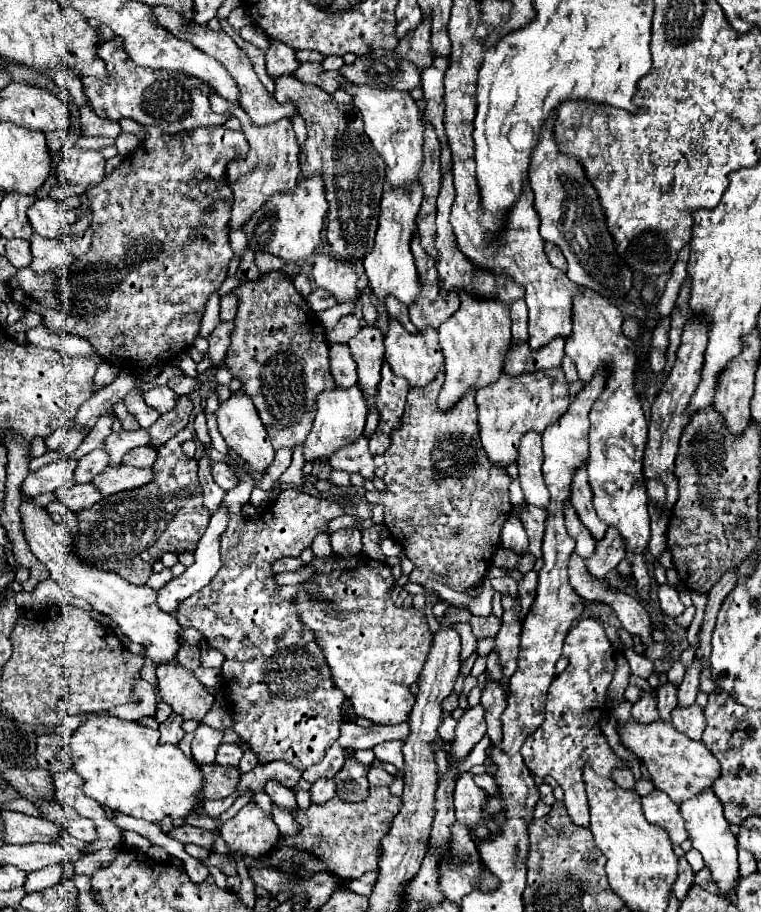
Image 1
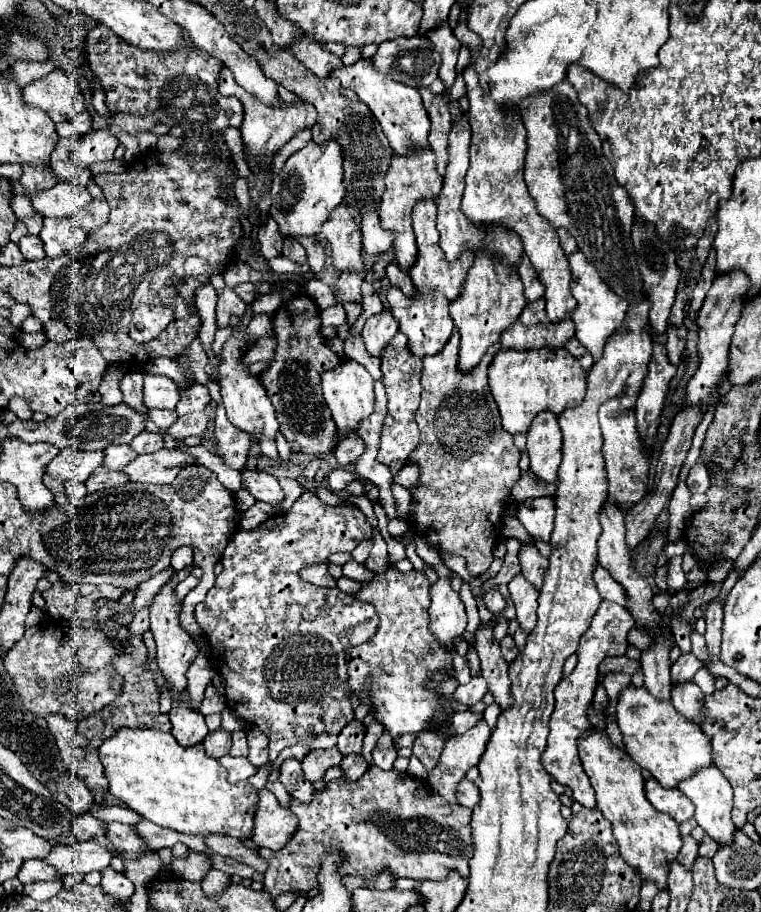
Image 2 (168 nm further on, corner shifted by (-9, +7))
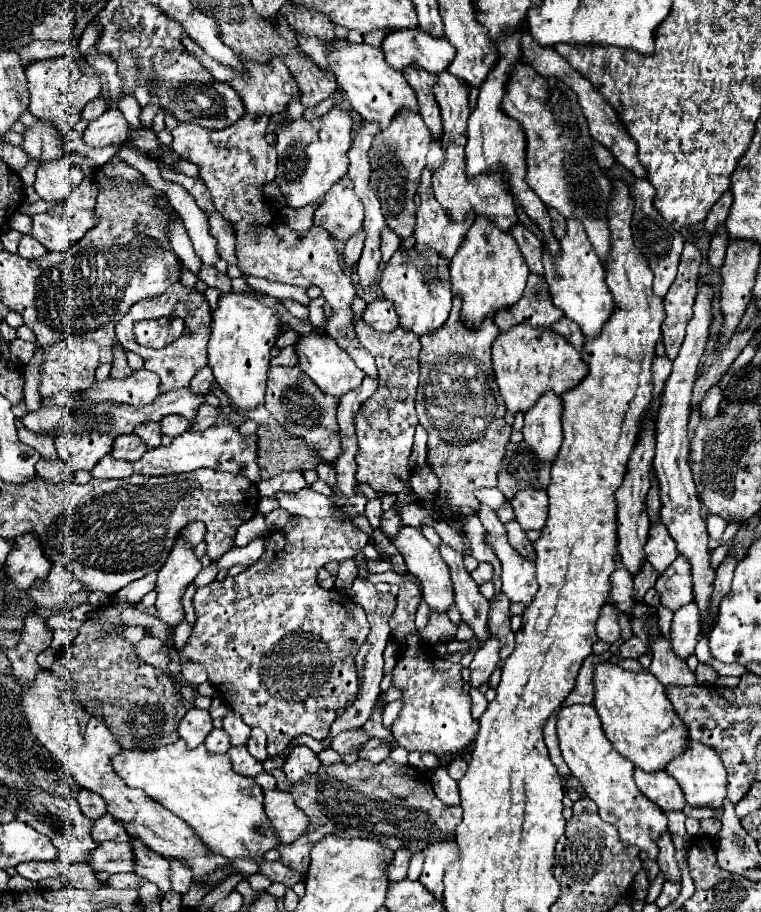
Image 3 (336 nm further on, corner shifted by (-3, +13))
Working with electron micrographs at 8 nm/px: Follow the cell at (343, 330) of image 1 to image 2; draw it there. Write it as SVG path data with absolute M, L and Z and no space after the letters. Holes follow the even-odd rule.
M343 272L339 276L339 280L335 282L335 298L339 301L361 301L361 285L363 283L363 278L353 274L353 272Z

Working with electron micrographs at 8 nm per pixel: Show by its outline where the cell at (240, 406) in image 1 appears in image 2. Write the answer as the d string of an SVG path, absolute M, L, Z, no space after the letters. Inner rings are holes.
M235 332L223 346L221 350L221 366L219 366L219 386L221 386L221 398L227 410L227 418L233 426L239 430L245 430L253 440L263 440L263 438L275 438L279 432L279 424L275 418L275 408L271 400L267 398L265 388L259 384L257 376L251 376L247 366L241 364L241 352L247 348L243 340L245 332Z

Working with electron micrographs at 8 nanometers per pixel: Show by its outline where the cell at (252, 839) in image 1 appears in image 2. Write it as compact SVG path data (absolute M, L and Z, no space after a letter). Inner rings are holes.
M259 790L259 804L255 810L253 844L279 850L291 838L297 828L297 818L279 806L277 798L269 790Z

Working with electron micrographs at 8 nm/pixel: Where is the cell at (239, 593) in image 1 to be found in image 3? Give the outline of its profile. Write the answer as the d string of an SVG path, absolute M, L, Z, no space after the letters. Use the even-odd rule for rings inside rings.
M291 516L289 522L285 524L285 528L269 534L265 554L249 570L245 570L245 572L237 574L237 576L227 576L225 580L213 582L213 584L205 586L205 588L199 588L195 592L195 596L193 596L193 606L195 606L197 620L193 624L193 632L191 632L189 642L179 652L179 656L181 656L179 658L179 664L199 662L205 668L205 672L209 676L209 684L219 690L219 694L229 704L229 708L235 710L235 712L239 712L249 726L259 726L259 728L265 730L269 756L283 754L289 748L289 744L293 742L293 738L297 738L301 734L313 736L315 740L327 738L333 720L337 716L341 716L351 706L351 700L355 700L355 696L357 696L357 672L355 672L353 656L355 656L355 652L359 650L359 646L365 642L365 638L369 634L369 622L367 622L365 610L359 604L355 604L351 600L351 596L347 596L343 592L323 590L317 584L317 572L321 570L321 566L325 566L331 560L341 562L345 558L353 558L355 552L361 552L365 544L367 544L367 534L361 532L353 522L337 522L333 518L313 518L313 520L309 520L309 518L303 518L303 516Z

